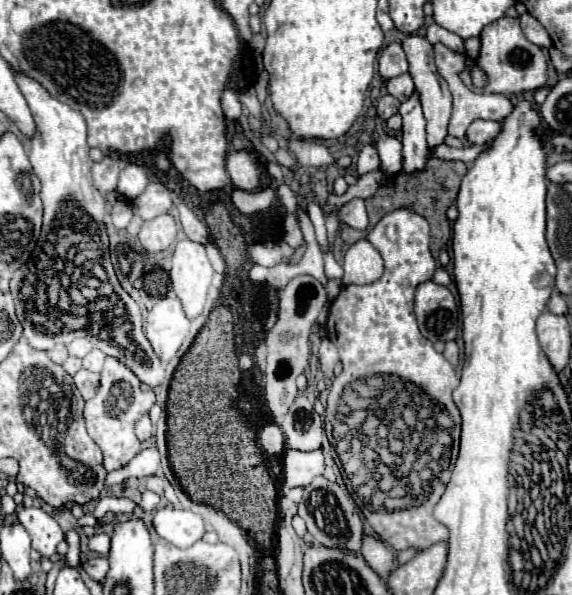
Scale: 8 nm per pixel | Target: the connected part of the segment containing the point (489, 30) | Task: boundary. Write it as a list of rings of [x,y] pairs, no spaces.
[[[504,16],[498,22],[492,22],[490,26],[486,26],[486,30],[482,30],[482,48],[480,48],[478,64],[488,76],[488,86],[484,90],[478,90],[472,86],[470,74],[466,70],[460,72],[462,82],[474,92],[496,92],[496,94],[514,96],[520,92],[538,90],[546,84],[546,58],[536,44],[526,40],[526,36],[520,30],[518,18]]]

